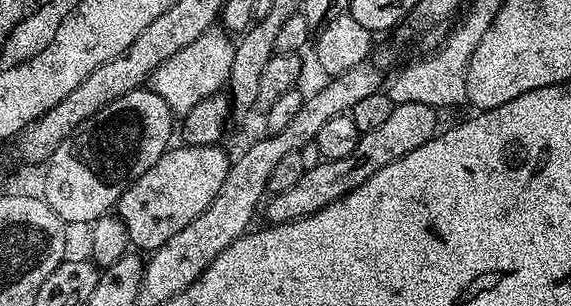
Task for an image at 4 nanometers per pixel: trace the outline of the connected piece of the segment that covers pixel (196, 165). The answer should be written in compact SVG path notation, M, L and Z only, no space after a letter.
M218 145L171 146L148 173L140 173L140 177L124 189L116 204L116 214L124 221L131 244L139 252L153 253L168 241L168 237L176 237L180 229L192 225L192 221L212 205L216 193L220 193L220 185L224 185L224 177L228 177L232 162L231 156L226 156L220 148Z

